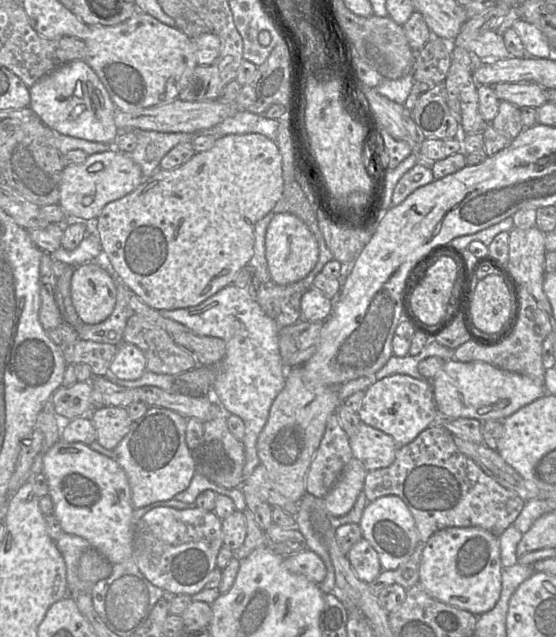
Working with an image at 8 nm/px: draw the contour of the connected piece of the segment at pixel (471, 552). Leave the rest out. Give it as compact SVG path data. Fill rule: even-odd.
M450 527L435 532L425 543L418 584L432 598L480 616L492 610L500 598L502 570L496 536L477 527Z

